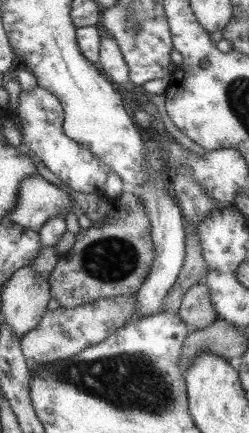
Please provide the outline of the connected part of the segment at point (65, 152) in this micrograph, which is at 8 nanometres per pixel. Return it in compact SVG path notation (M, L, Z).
M38 85L34 89L20 91L18 116L22 124L21 142L26 142L28 148L44 162L44 166L60 178L62 184L86 194L104 192L110 167L88 149L66 136L62 128L64 111L58 97Z

